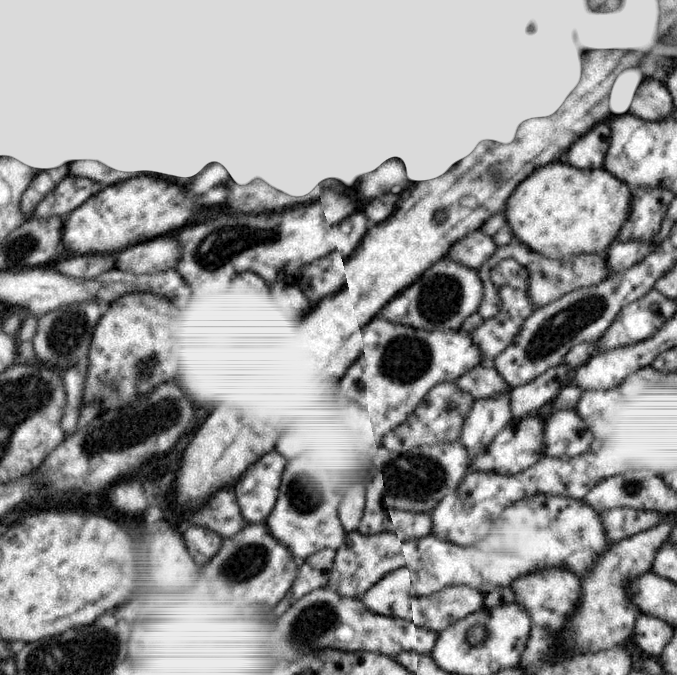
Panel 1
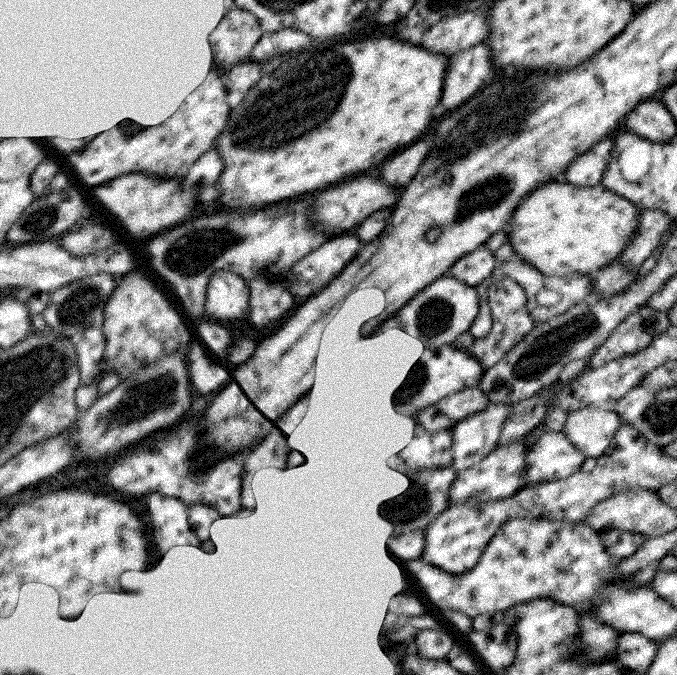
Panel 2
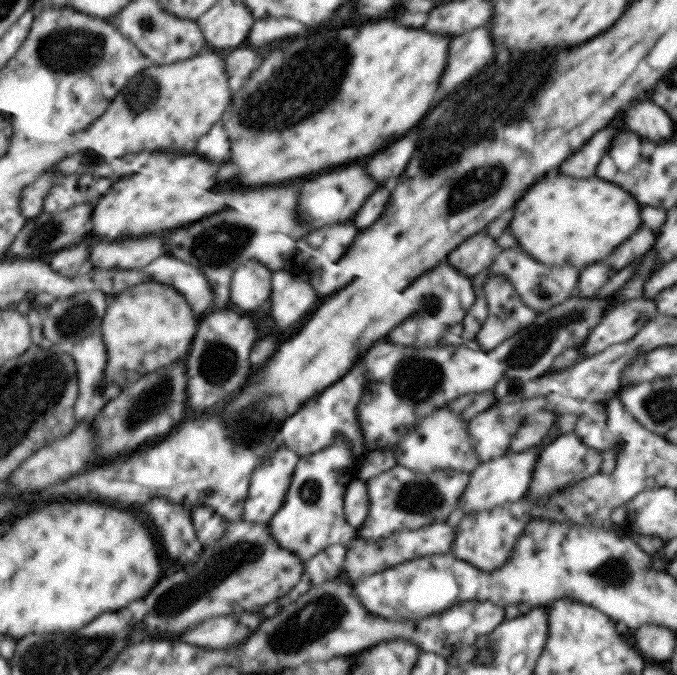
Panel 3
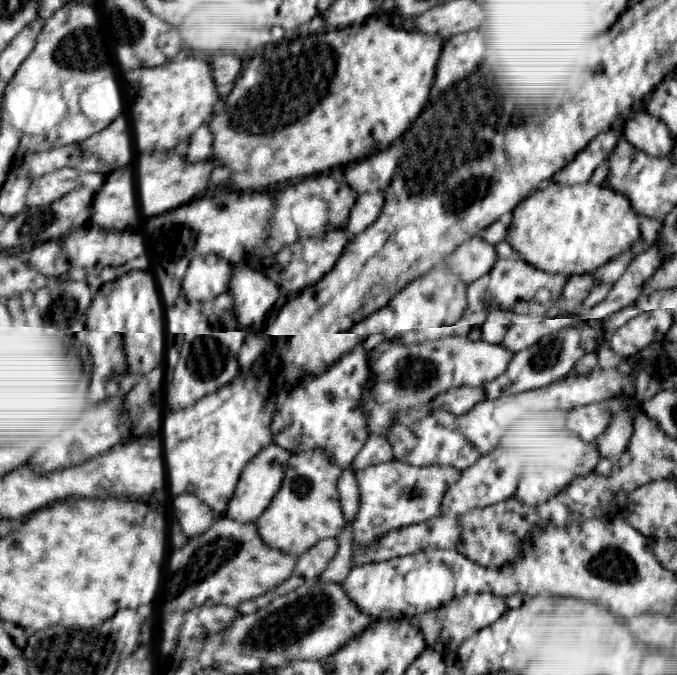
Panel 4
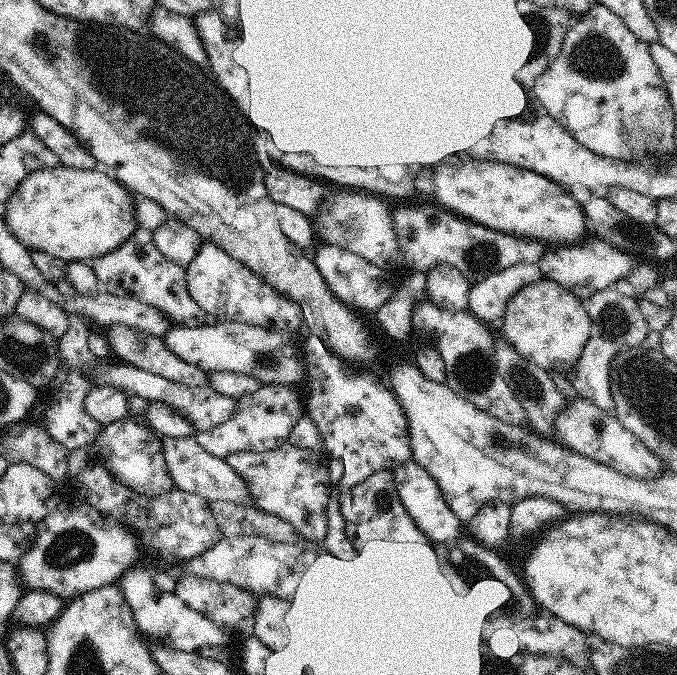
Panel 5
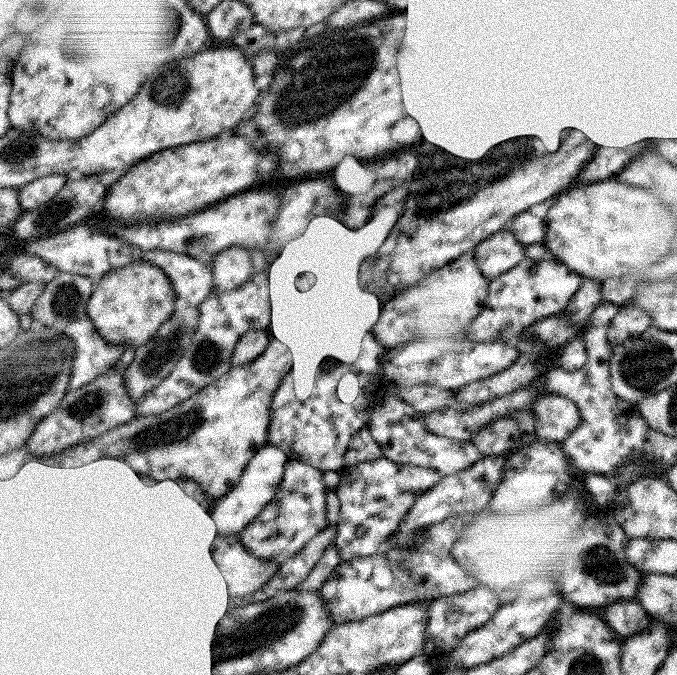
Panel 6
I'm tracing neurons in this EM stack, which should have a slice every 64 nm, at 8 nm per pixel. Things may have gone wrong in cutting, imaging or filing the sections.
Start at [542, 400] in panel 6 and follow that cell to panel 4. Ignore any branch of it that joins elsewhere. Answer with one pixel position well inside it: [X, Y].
[588, 422]

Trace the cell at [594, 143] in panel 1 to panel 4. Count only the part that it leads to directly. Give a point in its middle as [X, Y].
[580, 172]

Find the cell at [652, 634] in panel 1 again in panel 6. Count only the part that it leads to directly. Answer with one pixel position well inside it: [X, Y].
[626, 618]

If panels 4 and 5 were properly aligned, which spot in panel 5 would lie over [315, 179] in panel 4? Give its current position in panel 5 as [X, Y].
[341, 193]

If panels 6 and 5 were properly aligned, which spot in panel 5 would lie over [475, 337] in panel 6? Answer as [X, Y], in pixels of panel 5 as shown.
[197, 322]

